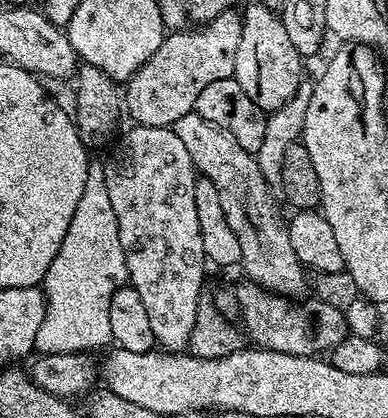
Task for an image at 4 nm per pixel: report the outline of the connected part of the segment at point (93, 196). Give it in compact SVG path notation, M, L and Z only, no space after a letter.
M92 160L88 163L86 184L82 187L78 208L74 208L74 220L70 220L70 228L66 228L66 240L62 240L62 248L58 248L58 256L54 256L54 264L50 264L42 283L46 312L38 327L36 350L41 355L83 354L95 352L99 346L107 347L112 342L110 300L117 288L127 282L126 256L122 252L122 240L118 240L118 220L114 220L114 208L110 205L110 195L106 193L104 162Z

